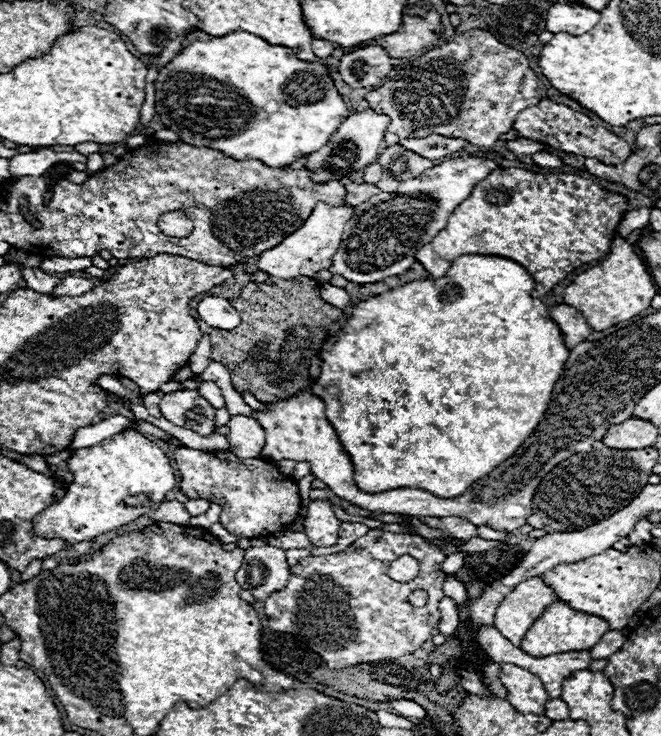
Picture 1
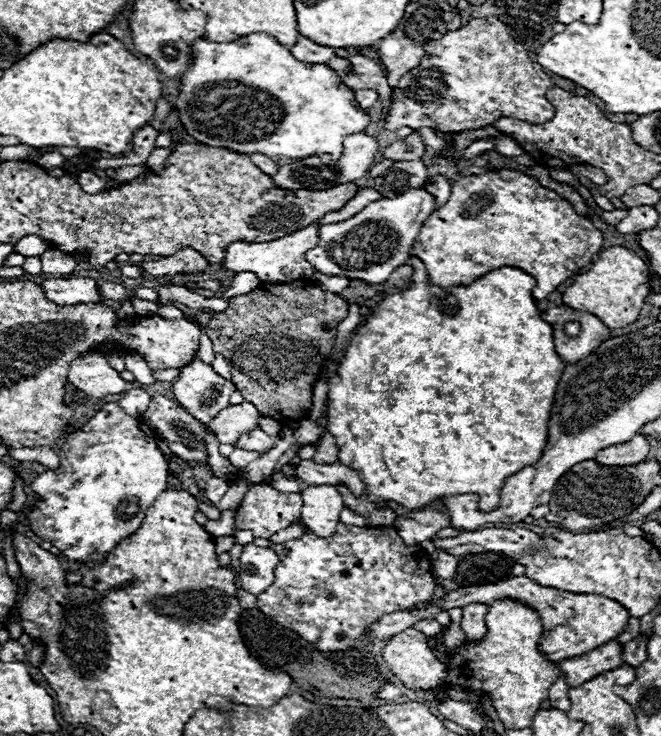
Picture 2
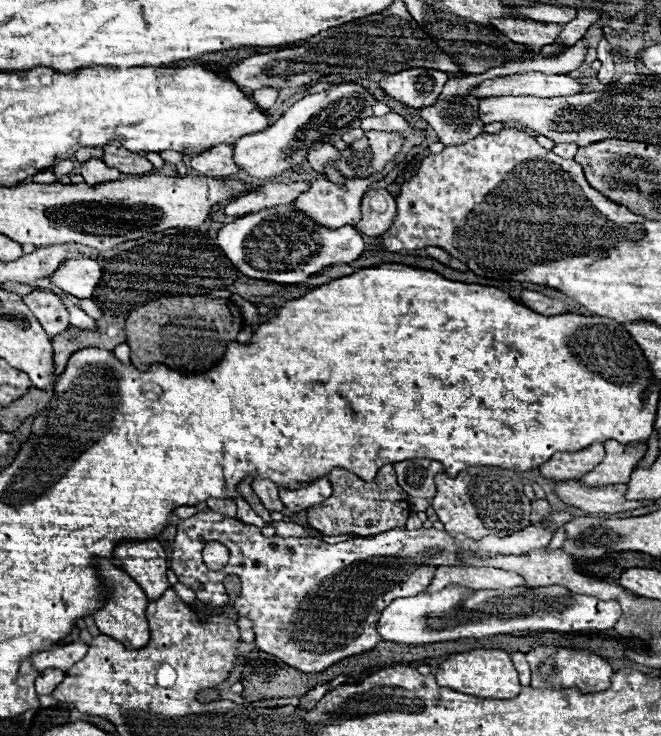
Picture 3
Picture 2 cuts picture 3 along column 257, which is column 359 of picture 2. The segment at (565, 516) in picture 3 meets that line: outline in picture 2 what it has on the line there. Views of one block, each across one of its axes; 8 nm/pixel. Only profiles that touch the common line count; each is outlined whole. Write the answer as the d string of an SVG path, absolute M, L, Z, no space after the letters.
M300 518L294 524L300 524L304 528L302 538L274 546L280 558L280 564L276 566L274 582L256 598L258 598L258 608L266 616L298 632L304 640L312 642L318 650L328 652L328 650L362 646L370 642L370 638L366 636L366 626L372 624L378 616L406 610L416 602L434 598L436 584L432 578L428 552L418 544L416 546L406 544L392 526L370 528L370 526L348 526L344 522L338 522L336 534L328 538L320 538L312 530L308 530Z

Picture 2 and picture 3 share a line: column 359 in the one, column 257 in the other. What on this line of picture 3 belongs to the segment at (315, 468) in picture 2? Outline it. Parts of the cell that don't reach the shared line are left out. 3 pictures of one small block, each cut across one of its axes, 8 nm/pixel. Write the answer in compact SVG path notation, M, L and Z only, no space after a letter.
M254 478L252 488L254 488L254 492L258 494L258 498L262 500L262 504L264 504L270 512L280 512L280 510L284 508L284 504L280 502L280 496L278 496L278 486L276 486L272 480Z

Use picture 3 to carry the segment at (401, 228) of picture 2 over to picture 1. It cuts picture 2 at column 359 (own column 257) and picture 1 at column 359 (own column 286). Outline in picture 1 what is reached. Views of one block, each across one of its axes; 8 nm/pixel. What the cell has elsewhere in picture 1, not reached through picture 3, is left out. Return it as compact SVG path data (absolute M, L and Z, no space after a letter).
M450 158L428 170L428 174L420 174L420 178L400 182L396 192L380 192L358 204L354 208L354 216L344 228L338 252L332 256L330 272L356 284L384 280L384 274L388 276L392 272L388 268L398 262L398 256L414 258L414 254L446 226L448 216L468 198L474 184L498 168L500 166L488 158Z

